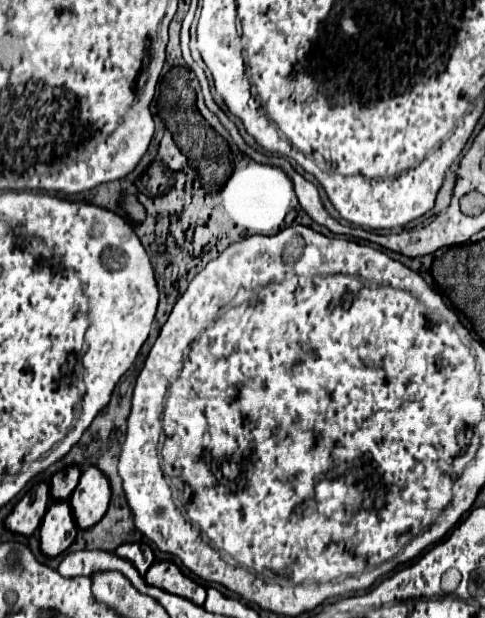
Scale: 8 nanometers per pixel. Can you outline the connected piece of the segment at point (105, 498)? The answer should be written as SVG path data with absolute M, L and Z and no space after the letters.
M96 465L82 473L78 487L70 495L72 513L80 529L90 529L104 517L110 503L110 493L110 481Z

